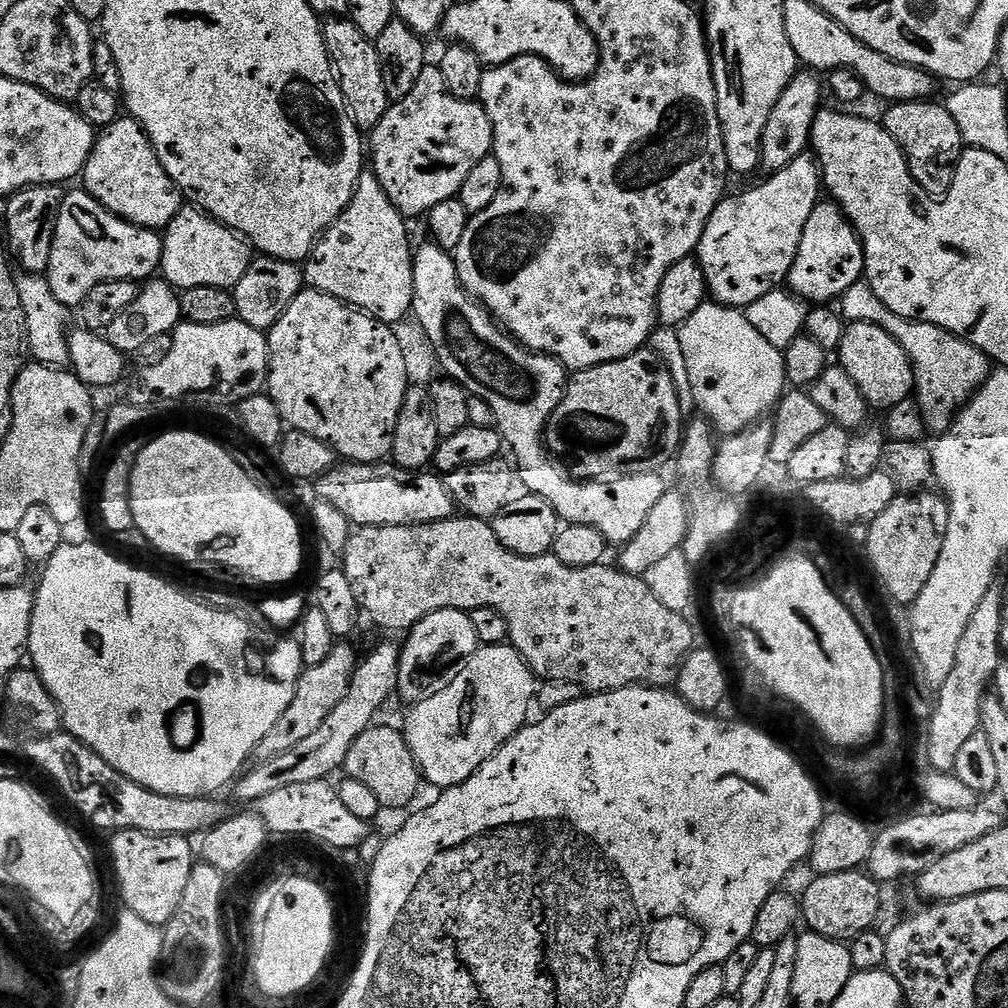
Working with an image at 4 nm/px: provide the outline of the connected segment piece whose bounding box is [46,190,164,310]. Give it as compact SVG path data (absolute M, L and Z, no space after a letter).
M65 191L64 201L56 219L54 242L50 250L47 277L54 298L69 310L79 309L82 298L98 286L98 282L115 280L147 281L157 275L162 246L161 233L150 228L127 224L112 212L106 211L89 192Z

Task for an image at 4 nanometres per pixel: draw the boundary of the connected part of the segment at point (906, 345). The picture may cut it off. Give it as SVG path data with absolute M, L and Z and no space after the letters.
M866 282L850 286L850 290L844 292L838 301L838 311L845 321L873 324L886 330L898 341L902 350L906 350L916 379L914 401L929 433L946 431L955 420L956 413L989 378L990 361L986 353L944 328L895 316L886 310L886 306L882 306L882 302L878 302L874 290Z

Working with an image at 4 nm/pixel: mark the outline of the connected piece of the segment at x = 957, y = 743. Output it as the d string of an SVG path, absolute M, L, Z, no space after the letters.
M994 586L978 602L962 639L958 642L958 651L954 654L954 670L950 678L938 686L940 692L934 699L931 719L927 721L926 737L929 740L929 762L933 769L940 772L955 773L958 754L962 745L980 731L980 711L985 696L989 695L990 685L996 677L996 665L1001 663L1002 614L1006 611L1004 596L999 587Z

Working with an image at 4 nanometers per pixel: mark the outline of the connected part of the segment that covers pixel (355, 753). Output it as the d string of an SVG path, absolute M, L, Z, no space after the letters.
M373 726L358 734L358 742L346 754L343 775L354 782L362 782L378 798L381 809L404 808L420 792L422 777L414 754L406 742L403 731L396 728Z

